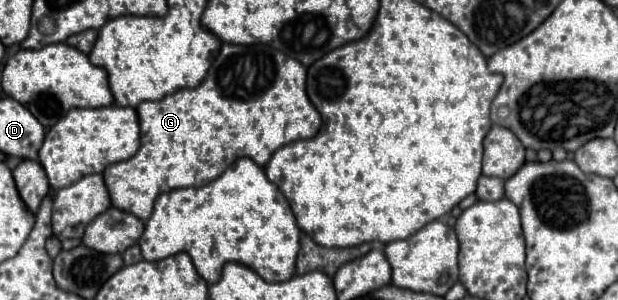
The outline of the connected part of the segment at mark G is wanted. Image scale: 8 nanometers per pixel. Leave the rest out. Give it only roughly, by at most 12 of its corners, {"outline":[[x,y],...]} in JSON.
{"outline":[[224,43],[206,79],[144,101],[104,171],[142,221],[240,157],[314,137],[306,67]]}

